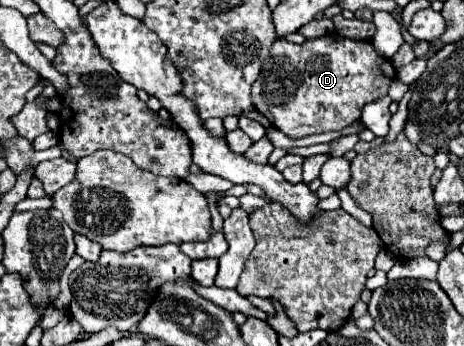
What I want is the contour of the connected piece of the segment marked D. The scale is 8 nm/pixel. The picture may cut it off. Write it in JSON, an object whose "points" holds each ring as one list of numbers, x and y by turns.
{"points":[[326,33,318,39,308,39,304,45,294,45,286,39,276,39,270,49,270,57,262,63,260,71,260,77,252,83,252,103,274,127,278,127,284,135,292,139,346,129,348,125,360,119,362,107,386,95,390,83,396,79,392,63,378,55,370,41,346,39,336,33]]}

